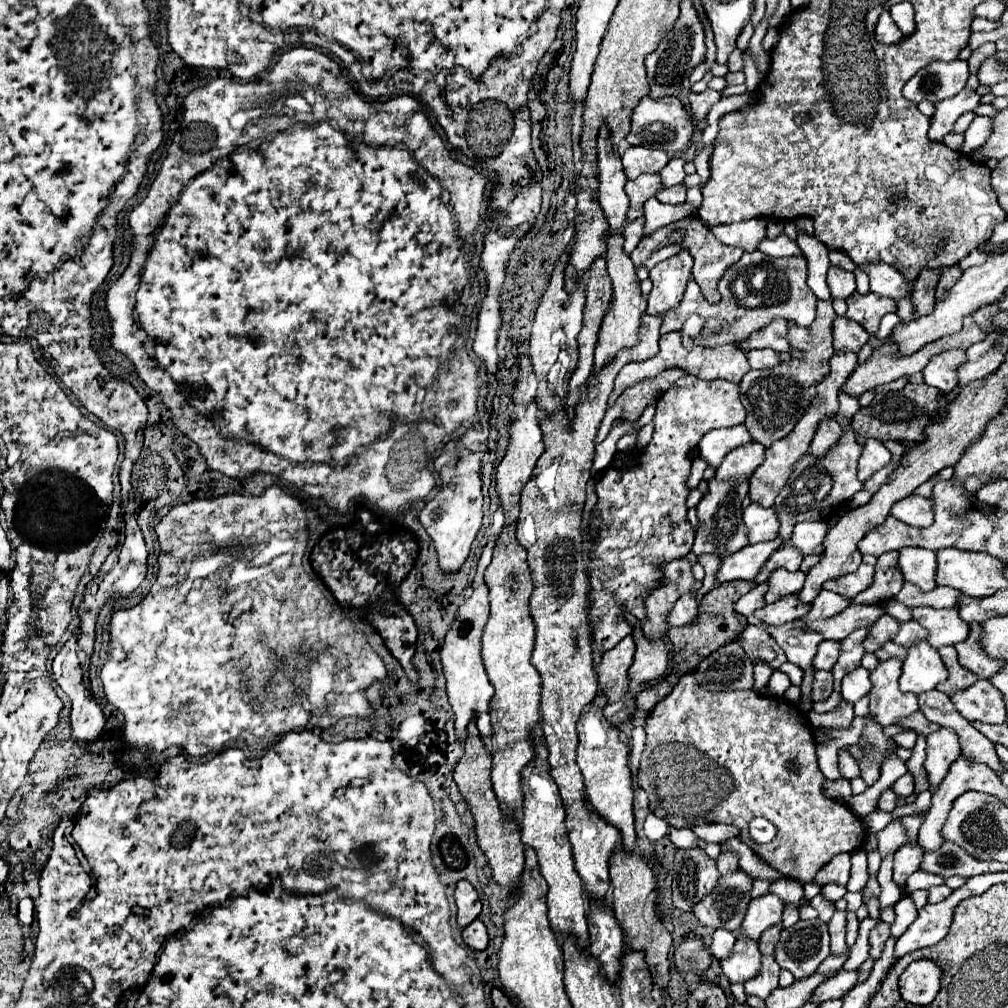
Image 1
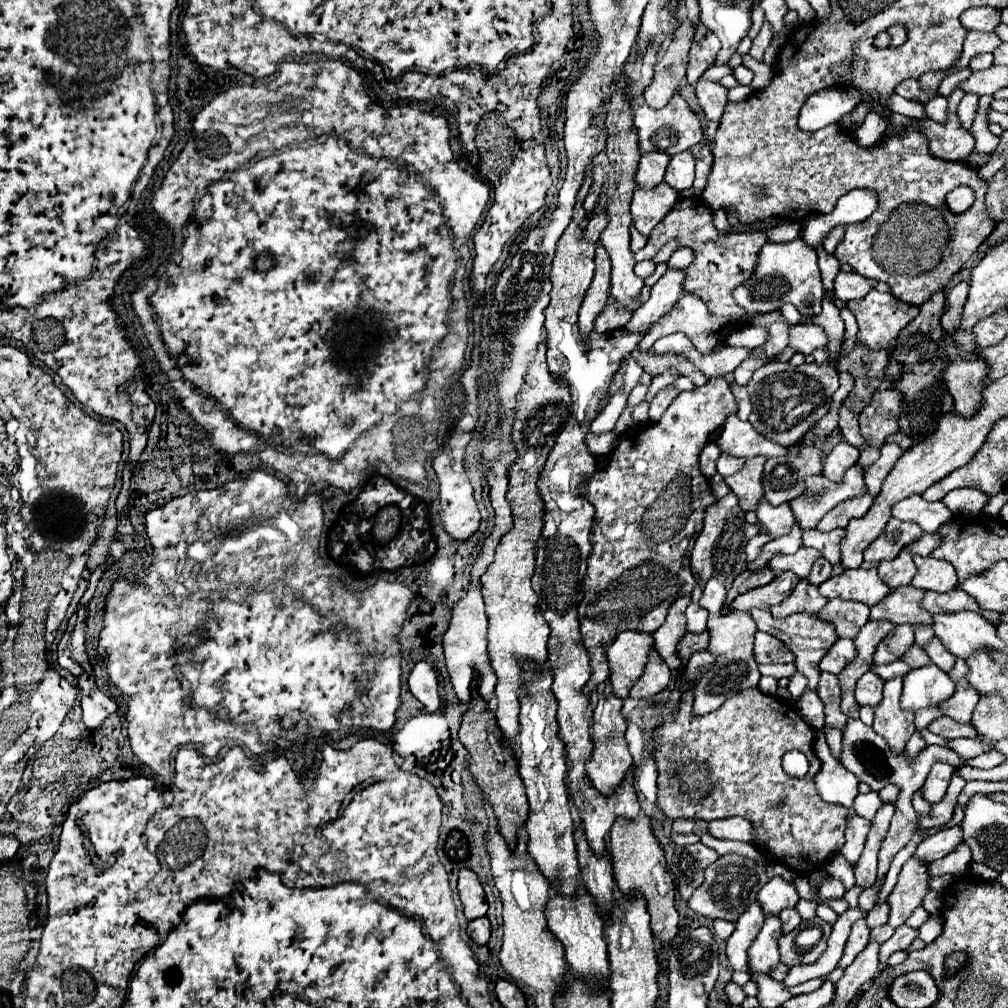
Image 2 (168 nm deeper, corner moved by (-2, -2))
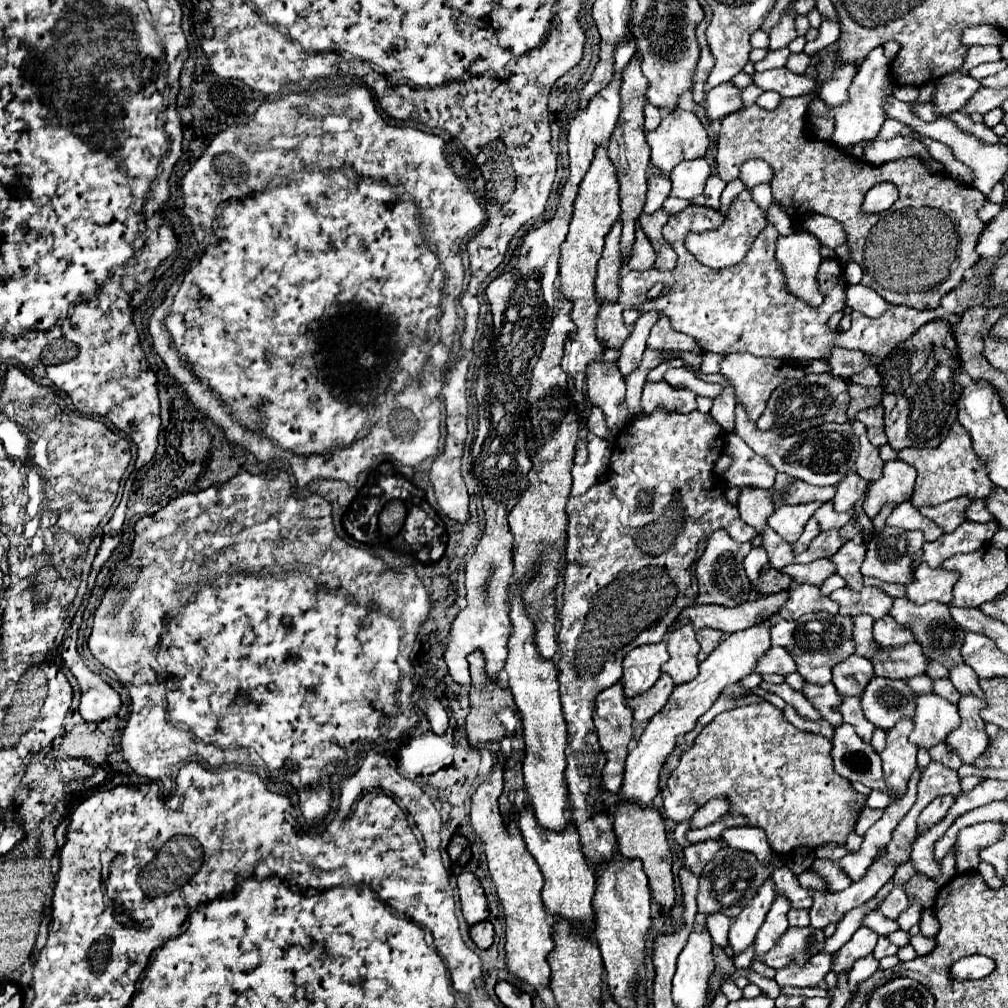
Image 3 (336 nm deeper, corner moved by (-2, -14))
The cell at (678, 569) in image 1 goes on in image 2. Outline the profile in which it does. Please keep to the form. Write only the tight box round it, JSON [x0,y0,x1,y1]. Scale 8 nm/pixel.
[654,597,690,673]

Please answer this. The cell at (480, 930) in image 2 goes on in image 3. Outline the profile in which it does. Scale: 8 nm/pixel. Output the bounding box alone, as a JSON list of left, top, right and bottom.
[470,921,494,949]

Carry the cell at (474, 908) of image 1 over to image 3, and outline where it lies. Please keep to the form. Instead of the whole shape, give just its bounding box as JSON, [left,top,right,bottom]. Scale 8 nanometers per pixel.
[458,873,488,925]

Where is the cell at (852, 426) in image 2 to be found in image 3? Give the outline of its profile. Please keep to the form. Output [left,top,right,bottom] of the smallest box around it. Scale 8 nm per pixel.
[852,421,884,481]

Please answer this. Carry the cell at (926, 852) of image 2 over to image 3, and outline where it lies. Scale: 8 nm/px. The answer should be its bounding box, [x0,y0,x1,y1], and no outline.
[954,823,1002,873]

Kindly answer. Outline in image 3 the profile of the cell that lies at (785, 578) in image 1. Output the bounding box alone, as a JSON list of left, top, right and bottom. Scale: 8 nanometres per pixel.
[678,589,788,635]

